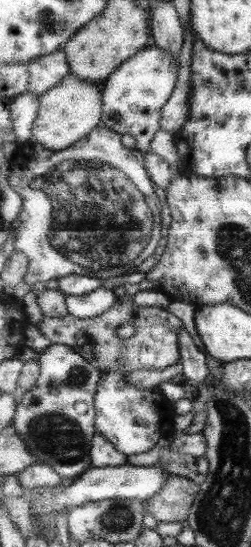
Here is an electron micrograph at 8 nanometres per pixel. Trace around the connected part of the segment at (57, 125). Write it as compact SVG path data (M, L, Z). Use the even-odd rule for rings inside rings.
M70 73L58 86L40 96L39 116L33 128L34 140L48 150L66 150L101 126L104 105L100 87Z

